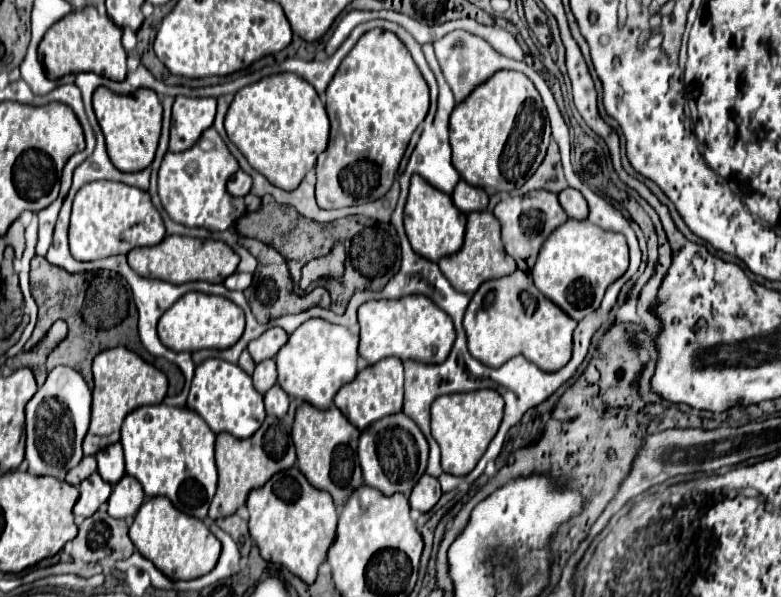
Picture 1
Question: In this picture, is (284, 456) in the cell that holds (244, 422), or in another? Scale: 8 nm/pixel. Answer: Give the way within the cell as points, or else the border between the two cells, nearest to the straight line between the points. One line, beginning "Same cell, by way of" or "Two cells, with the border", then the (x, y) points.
Two cells, with the border (217, 434), (226, 432), (234, 435), (234, 437), (238, 437), (238, 439), (247, 439), (258, 431), (267, 415)

